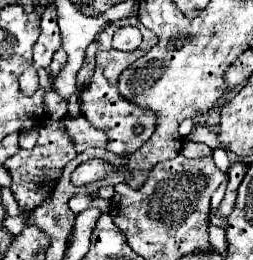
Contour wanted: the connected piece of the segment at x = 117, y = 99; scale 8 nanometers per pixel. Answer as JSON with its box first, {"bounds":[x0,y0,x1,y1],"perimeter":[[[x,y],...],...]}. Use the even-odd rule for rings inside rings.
{"bounds":[80,16,156,154],"perimeter":[[[130,16],[130,18],[122,18],[122,20],[116,20],[112,22],[108,28],[104,28],[98,36],[98,52],[96,52],[96,70],[94,70],[94,76],[92,76],[92,82],[90,86],[86,86],[82,92],[80,92],[80,108],[82,108],[82,116],[98,130],[102,130],[106,136],[108,136],[108,144],[106,144],[106,150],[114,152],[114,154],[132,154],[136,152],[136,148],[140,148],[148,138],[150,138],[150,132],[154,132],[154,116],[152,112],[146,112],[146,108],[138,108],[136,104],[130,104],[126,100],[122,100],[120,92],[118,92],[118,76],[120,72],[132,64],[134,60],[138,60],[140,56],[144,56],[154,44],[156,44],[156,36],[154,32],[150,32],[148,28],[142,26],[142,22],[136,18],[136,16]],[[120,26],[134,26],[142,32],[144,36],[144,42],[138,50],[134,52],[118,52],[110,46],[110,40],[112,40],[112,34],[120,28]],[[142,126],[144,130],[140,134],[136,134],[136,128]]]}

